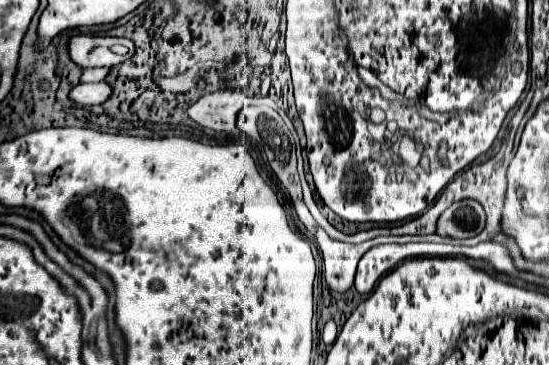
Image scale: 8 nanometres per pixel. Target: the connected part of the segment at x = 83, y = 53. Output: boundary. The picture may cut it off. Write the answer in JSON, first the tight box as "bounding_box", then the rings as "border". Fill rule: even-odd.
{"bounding_box":[70,35,134,69],"border":[[[78,35],[70,39],[70,57],[82,69],[86,67],[114,67],[134,55],[134,43],[120,37],[92,37]]]}

